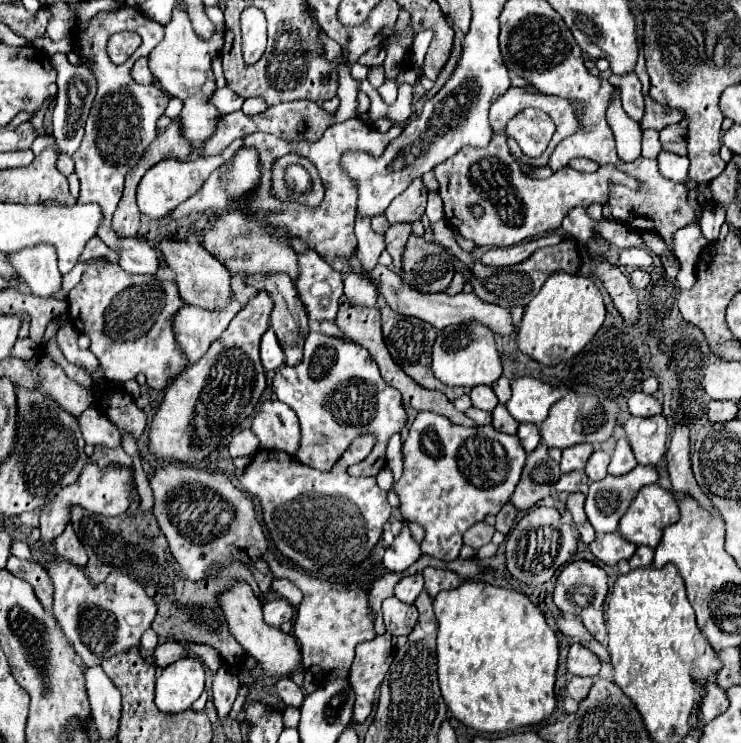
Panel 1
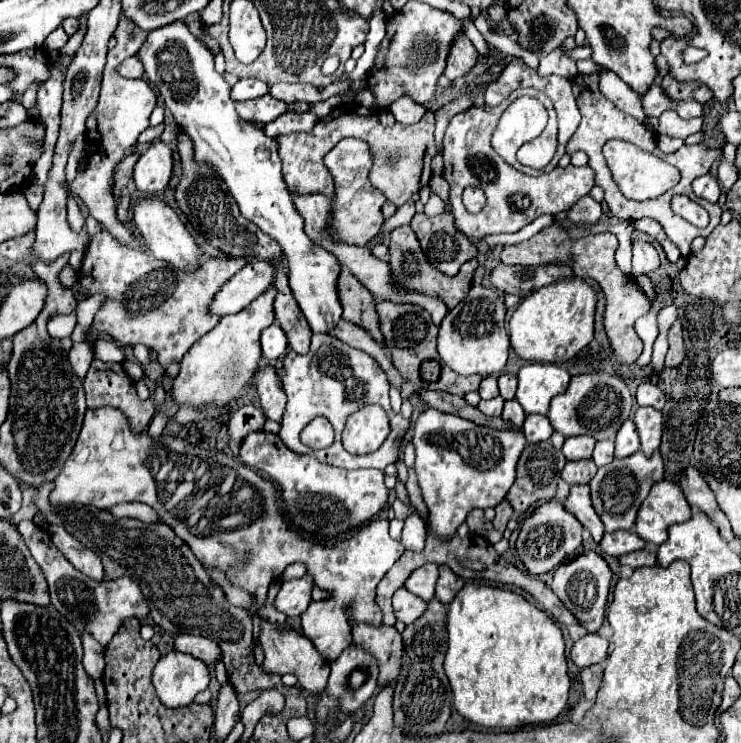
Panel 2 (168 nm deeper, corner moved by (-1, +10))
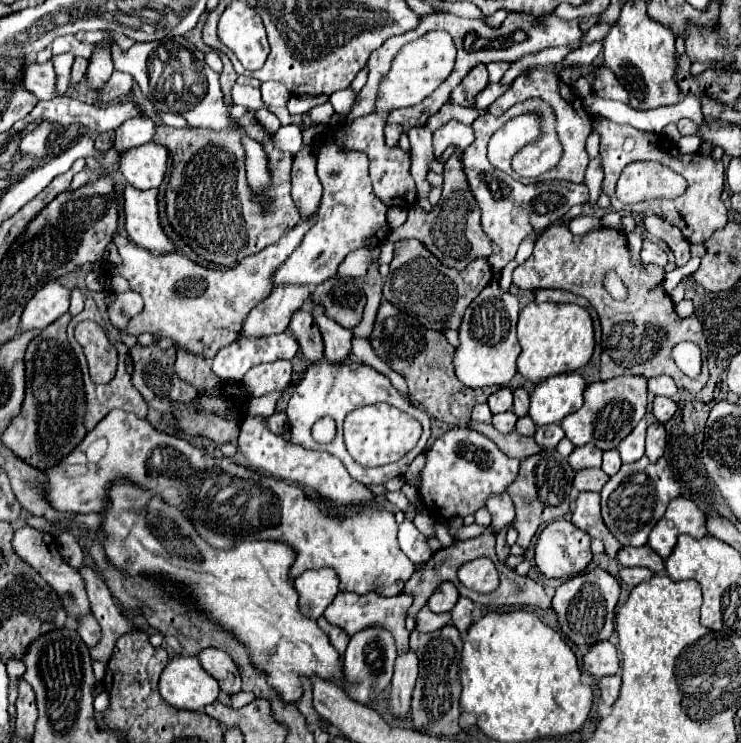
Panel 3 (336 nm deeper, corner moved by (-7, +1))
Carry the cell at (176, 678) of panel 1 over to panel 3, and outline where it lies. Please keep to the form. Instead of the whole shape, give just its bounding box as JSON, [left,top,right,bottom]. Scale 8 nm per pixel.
[160,655,220,711]

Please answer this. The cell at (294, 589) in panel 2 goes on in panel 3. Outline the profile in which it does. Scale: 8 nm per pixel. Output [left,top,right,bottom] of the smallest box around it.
[294,569,340,619]

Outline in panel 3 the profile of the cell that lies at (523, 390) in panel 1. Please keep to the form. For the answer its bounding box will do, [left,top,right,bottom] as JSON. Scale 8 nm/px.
[530,373,586,427]

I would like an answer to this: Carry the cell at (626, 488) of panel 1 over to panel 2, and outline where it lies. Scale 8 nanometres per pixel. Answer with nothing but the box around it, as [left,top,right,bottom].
[590,452,664,532]

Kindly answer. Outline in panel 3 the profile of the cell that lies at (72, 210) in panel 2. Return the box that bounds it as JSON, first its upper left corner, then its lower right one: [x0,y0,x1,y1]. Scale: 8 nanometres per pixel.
[70,57,88,85]

